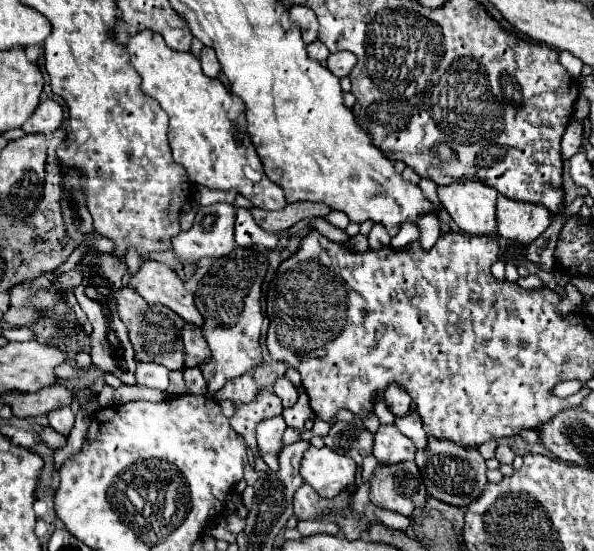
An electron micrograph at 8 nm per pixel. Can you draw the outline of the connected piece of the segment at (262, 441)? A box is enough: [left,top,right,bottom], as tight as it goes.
[256,415,286,453]

